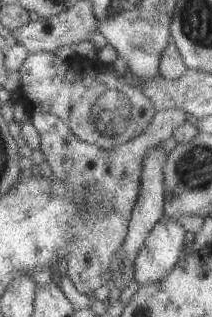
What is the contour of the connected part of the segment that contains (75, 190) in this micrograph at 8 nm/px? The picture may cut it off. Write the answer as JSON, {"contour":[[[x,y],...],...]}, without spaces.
{"contour":[[[183,110],[156,112],[147,130],[131,142],[103,150],[81,142],[67,124],[54,114],[32,113],[30,120],[39,133],[39,150],[44,154],[52,174],[71,186],[67,198],[77,206],[66,218],[67,226],[73,228],[73,246],[65,256],[67,276],[78,292],[94,295],[99,287],[111,286],[113,282],[111,260],[115,250],[119,250],[125,242],[130,216],[139,196],[143,158],[153,146],[173,136],[181,124],[193,121],[187,118]]]}

